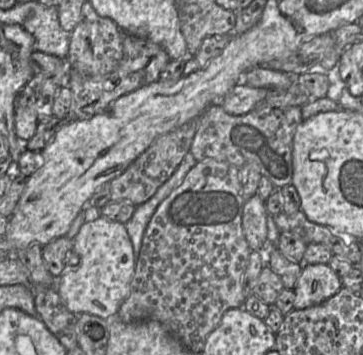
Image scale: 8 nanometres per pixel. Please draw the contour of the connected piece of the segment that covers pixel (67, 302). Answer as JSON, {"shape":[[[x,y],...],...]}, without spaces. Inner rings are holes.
{"shape":[[[104,216],[84,222],[73,239],[73,253],[79,257],[78,265],[68,267],[56,281],[56,290],[66,308],[75,315],[88,313],[103,319],[116,317],[120,305],[130,293],[130,283],[135,272],[133,245],[125,224]]]}

